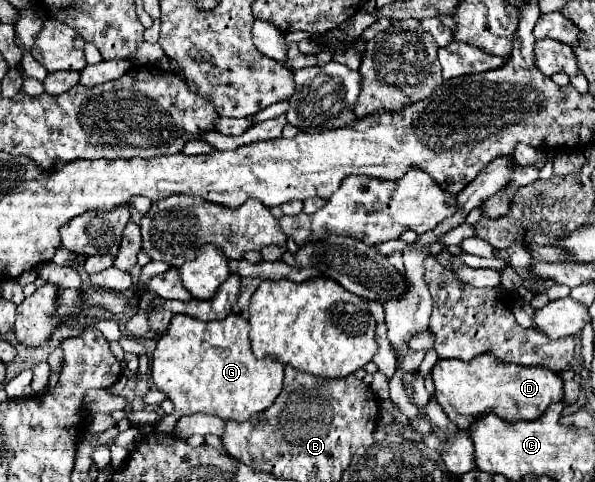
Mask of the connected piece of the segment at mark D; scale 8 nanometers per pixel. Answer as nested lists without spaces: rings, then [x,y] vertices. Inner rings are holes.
[[[491,354],[475,356],[469,362],[437,360],[431,376],[435,382],[435,400],[441,404],[447,418],[465,432],[471,422],[487,416],[489,412],[507,422],[531,422],[541,418],[549,404],[561,400],[561,378],[553,370],[499,362],[497,358],[491,358]]]

